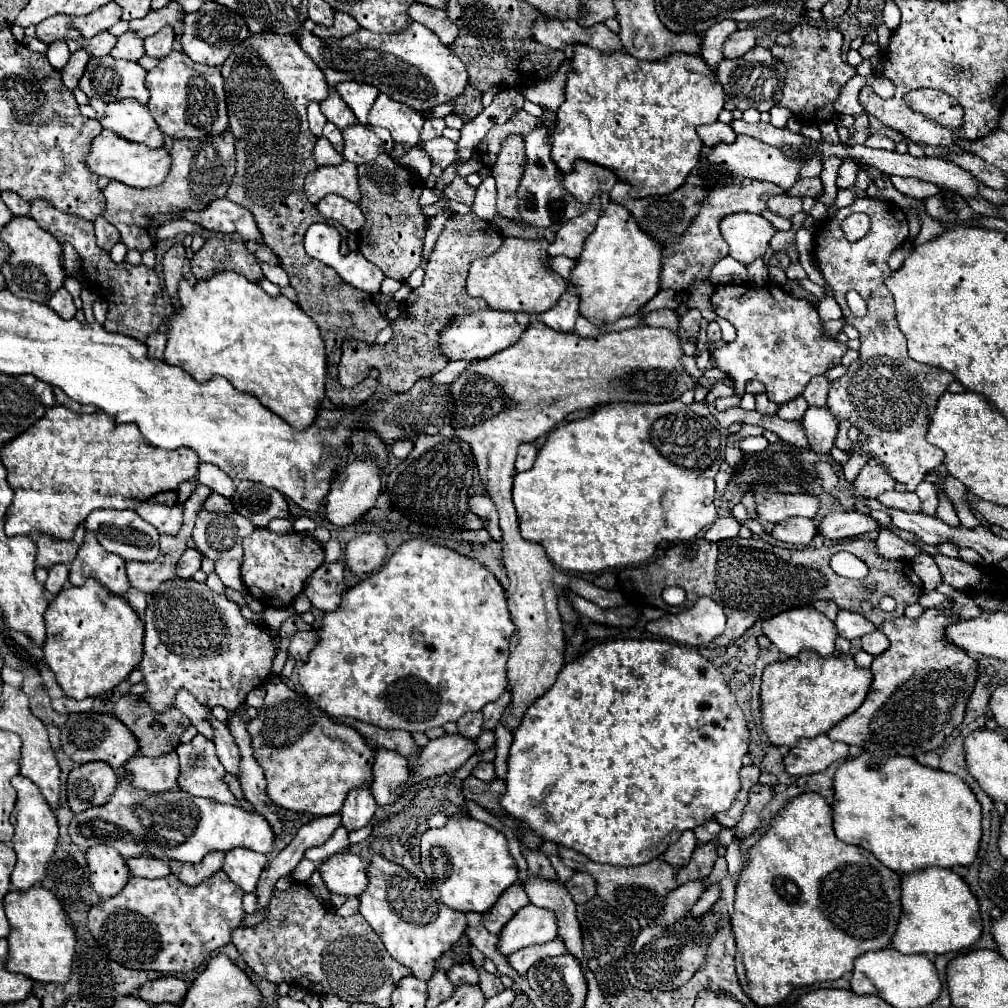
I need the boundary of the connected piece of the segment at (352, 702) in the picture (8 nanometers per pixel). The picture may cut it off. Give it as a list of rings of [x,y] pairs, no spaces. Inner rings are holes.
[[[410,539],[404,541],[396,553],[388,559],[388,563],[368,579],[360,581],[352,589],[342,595],[342,603],[336,611],[326,613],[320,629],[320,643],[310,653],[308,663],[300,667],[300,683],[310,699],[320,703],[320,709],[326,711],[330,717],[352,717],[358,721],[366,721],[384,729],[402,729],[408,733],[426,731],[432,727],[442,727],[448,721],[458,721],[464,713],[480,711],[486,703],[496,701],[508,687],[506,679],[506,661],[508,661],[508,643],[514,633],[514,623],[506,609],[506,597],[502,585],[496,577],[476,559],[464,557],[444,545],[428,543],[424,539]]]

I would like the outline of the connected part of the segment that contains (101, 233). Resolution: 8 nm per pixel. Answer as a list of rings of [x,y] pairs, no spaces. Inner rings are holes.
[[[98,217],[94,221],[94,227],[96,227],[96,241],[98,241],[100,249],[110,251],[118,243],[118,239],[120,239],[116,227],[112,227],[104,217]]]

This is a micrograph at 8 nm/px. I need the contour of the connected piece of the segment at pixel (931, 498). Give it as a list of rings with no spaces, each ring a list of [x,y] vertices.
[[[922,481],[916,489],[916,495],[922,499],[922,511],[926,515],[934,515],[936,513],[936,505],[938,505],[938,491],[934,483],[926,483]]]

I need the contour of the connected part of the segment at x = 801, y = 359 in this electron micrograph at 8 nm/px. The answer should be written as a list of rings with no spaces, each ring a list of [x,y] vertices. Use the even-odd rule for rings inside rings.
[[[752,283],[718,285],[710,295],[710,305],[718,317],[736,327],[736,339],[722,349],[716,349],[714,359],[720,371],[734,380],[735,394],[742,398],[748,379],[766,385],[770,401],[782,405],[800,397],[806,383],[814,375],[824,375],[832,365],[840,363],[848,351],[844,343],[822,337],[818,311],[806,299],[796,299],[778,283],[762,287]]]

